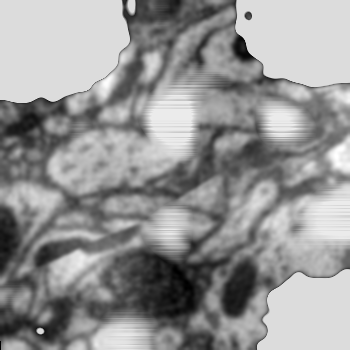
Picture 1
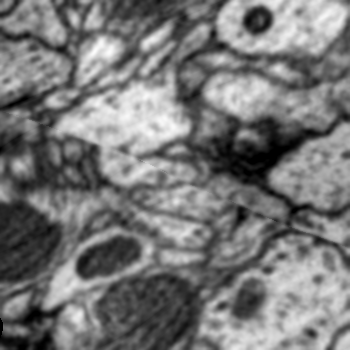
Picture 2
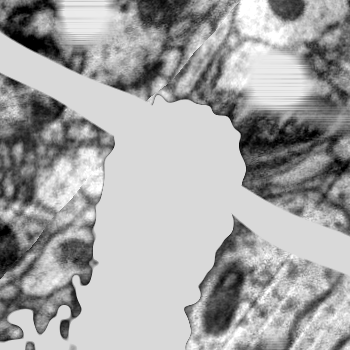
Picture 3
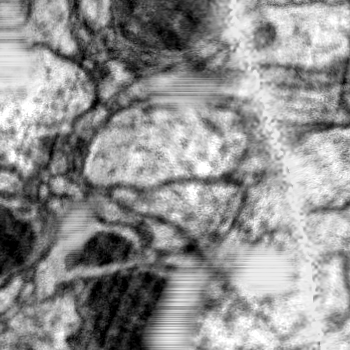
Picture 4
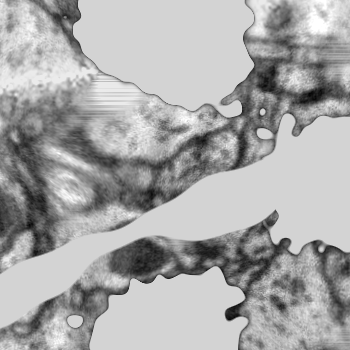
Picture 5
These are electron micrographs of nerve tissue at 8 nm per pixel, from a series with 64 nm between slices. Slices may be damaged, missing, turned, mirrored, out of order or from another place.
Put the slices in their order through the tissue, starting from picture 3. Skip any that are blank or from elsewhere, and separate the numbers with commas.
3, 1, 2, 4, 5

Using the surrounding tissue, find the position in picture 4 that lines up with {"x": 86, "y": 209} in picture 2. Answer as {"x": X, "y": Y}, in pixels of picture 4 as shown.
{"x": 67, "y": 207}

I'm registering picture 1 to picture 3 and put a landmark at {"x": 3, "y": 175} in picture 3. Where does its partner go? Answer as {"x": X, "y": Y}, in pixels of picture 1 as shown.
{"x": 8, "y": 153}

